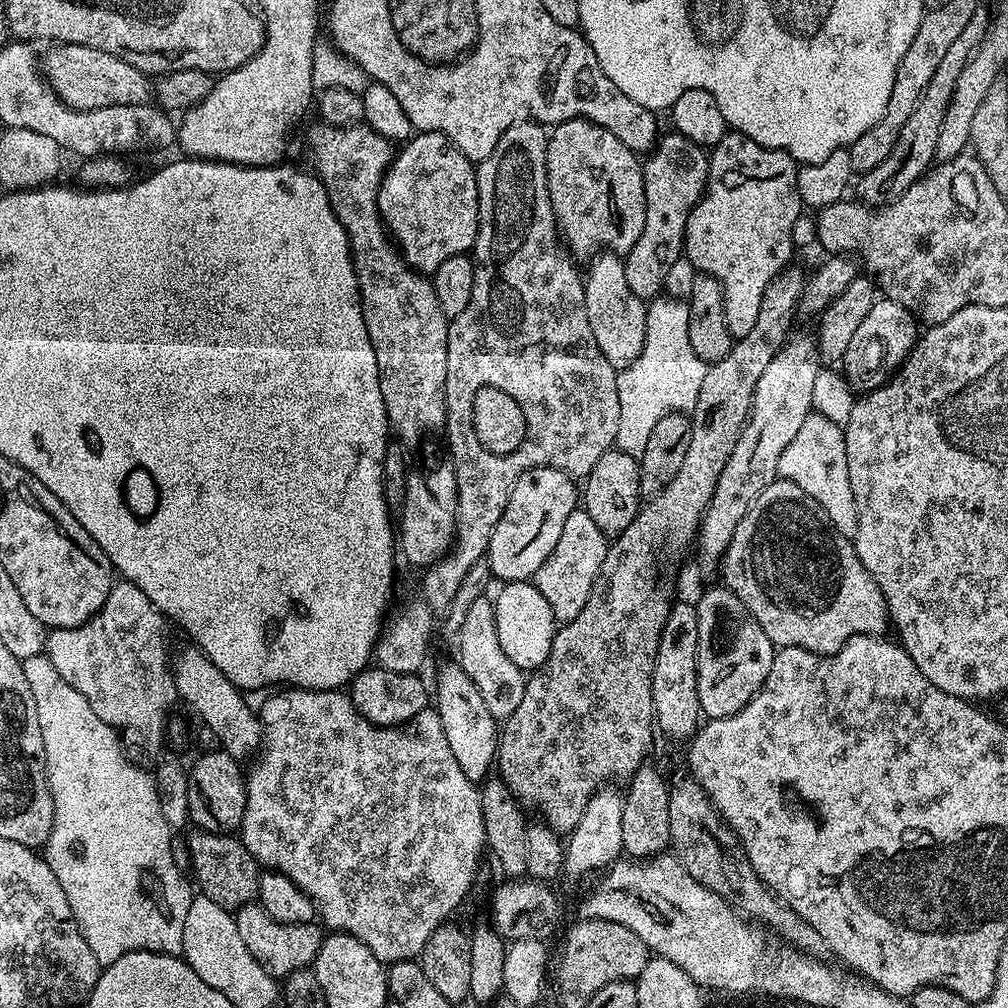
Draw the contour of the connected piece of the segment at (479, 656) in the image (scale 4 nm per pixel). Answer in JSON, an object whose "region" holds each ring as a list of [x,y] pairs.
{"region":[[[488,598],[478,600],[470,606],[458,635],[458,641],[460,641],[458,663],[477,687],[478,693],[486,704],[486,709],[494,720],[503,722],[510,714],[514,714],[514,710],[518,710],[518,706],[522,703],[526,672],[510,660],[509,655],[502,650],[502,645],[498,642],[495,608],[495,603]]]}

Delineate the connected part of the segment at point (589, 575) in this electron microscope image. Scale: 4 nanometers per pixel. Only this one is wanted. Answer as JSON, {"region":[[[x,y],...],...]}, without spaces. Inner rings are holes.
{"region":[[[577,510],[566,518],[562,526],[562,535],[558,537],[558,546],[550,550],[546,562],[538,566],[534,577],[536,588],[550,604],[553,618],[558,622],[567,622],[578,618],[582,606],[586,606],[586,598],[590,598],[590,590],[598,578],[598,570],[602,570],[602,562],[608,553],[609,537],[598,530],[594,518],[583,510]]]}

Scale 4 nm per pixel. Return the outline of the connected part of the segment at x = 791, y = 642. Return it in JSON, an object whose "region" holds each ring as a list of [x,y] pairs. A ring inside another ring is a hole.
{"region":[[[776,479],[773,484],[766,486],[766,490],[762,490],[762,494],[758,494],[758,498],[750,506],[750,510],[746,510],[742,522],[738,522],[738,530],[734,530],[734,538],[730,538],[730,546],[724,552],[723,572],[723,583],[748,607],[750,614],[758,622],[758,626],[762,626],[762,630],[766,630],[766,638],[770,638],[773,645],[780,648],[805,648],[811,652],[818,652],[821,656],[830,656],[852,636],[883,637],[887,633],[884,631],[889,631],[888,607],[882,598],[882,590],[878,590],[878,582],[874,582],[874,578],[868,573],[866,566],[862,566],[856,553],[855,543],[849,537],[834,531],[822,505],[814,502],[814,498],[810,498],[810,494],[806,494],[806,490],[794,486],[794,482],[789,480]]]}

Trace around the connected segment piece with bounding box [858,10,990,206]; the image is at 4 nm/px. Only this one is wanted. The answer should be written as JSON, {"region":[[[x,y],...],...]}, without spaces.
{"region":[[[977,10],[974,18],[970,18],[966,30],[958,34],[950,50],[946,50],[945,56],[942,57],[938,70],[934,70],[934,78],[930,78],[930,86],[922,90],[914,114],[910,114],[906,126],[902,126],[902,134],[898,134],[898,142],[894,142],[894,150],[890,150],[890,155],[880,165],[874,166],[874,170],[865,172],[859,177],[858,196],[865,205],[879,206],[898,199],[915,180],[921,179],[933,167],[938,148],[938,134],[942,131],[942,120],[946,118],[954,88],[958,86],[958,78],[961,77],[962,70],[966,70],[972,56],[982,46],[988,33],[989,23],[989,13],[984,13],[984,10]]]}

